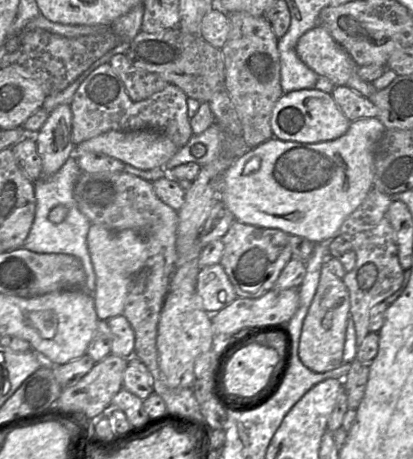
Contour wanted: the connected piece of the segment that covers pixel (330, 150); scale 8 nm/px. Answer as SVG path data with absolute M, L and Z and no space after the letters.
M371 117L352 121L348 131L344 135L330 141L309 144L295 141L282 141L273 137L254 148L250 148L248 152L234 161L234 163L224 173L225 188L224 191L219 194L218 198L225 203L227 208L233 214L235 220L241 223L262 228L280 229L288 235L296 235L306 238L314 244L328 244L330 240L338 235L338 231L346 218L357 209L357 207L363 202L367 194L373 188L375 150L378 141L383 136L385 131L386 128L378 117Z

